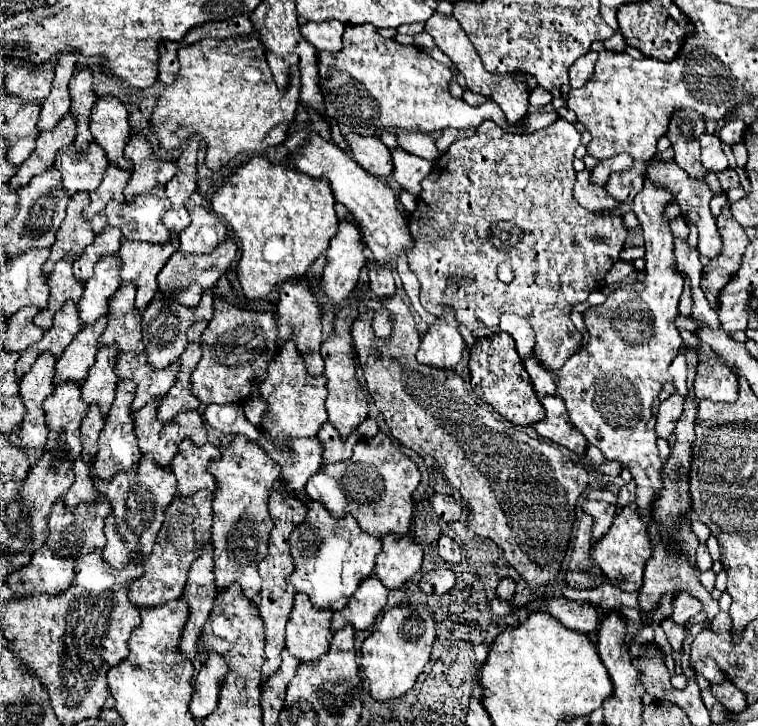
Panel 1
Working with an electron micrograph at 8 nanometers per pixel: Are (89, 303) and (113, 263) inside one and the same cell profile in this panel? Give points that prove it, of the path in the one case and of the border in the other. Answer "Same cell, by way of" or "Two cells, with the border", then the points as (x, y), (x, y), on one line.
Same cell, by way of (99, 281), (107, 275)

